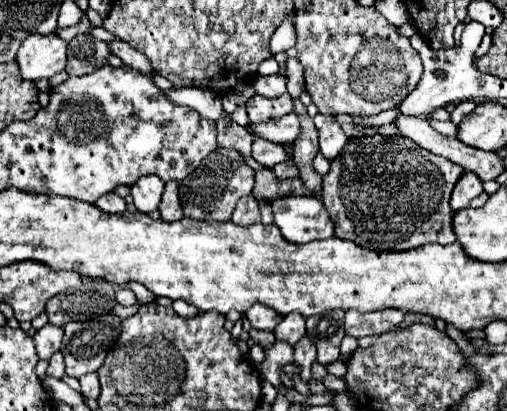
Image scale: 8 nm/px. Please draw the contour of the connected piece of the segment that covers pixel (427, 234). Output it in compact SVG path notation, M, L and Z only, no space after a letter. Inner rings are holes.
M380 134L352 138L344 144L340 156L332 160L330 172L324 176L322 202L334 222L334 232L338 238L356 242L362 248L372 250L412 250L430 242L452 244L456 234L452 232L450 194L460 180L464 168L452 164L442 156L434 156L428 150L418 148L414 142L404 142L402 138L380 138Z

